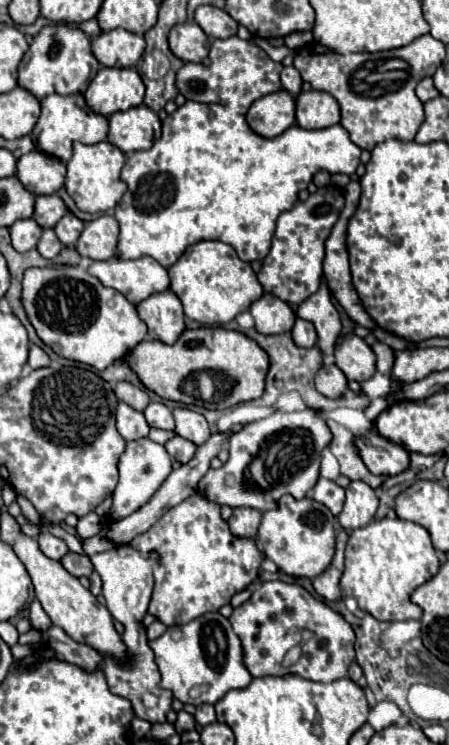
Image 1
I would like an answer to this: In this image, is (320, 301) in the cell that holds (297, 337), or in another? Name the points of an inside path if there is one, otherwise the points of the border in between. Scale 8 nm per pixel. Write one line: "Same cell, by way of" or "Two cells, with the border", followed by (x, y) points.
Two cells, with the border (297, 318), (305, 319), (306, 321), (310, 321), (310, 323), (314, 324), (317, 335), (316, 346)

